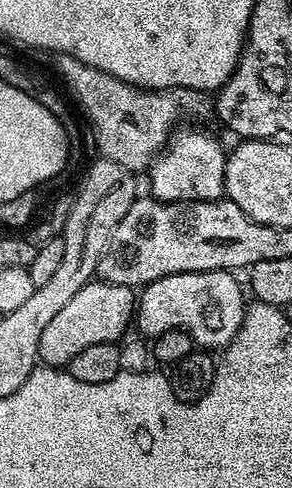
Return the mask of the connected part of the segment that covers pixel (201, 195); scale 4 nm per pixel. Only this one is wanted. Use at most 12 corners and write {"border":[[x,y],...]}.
{"border":[[180,130],[152,159],[151,197],[225,197],[226,150],[204,130]]}

